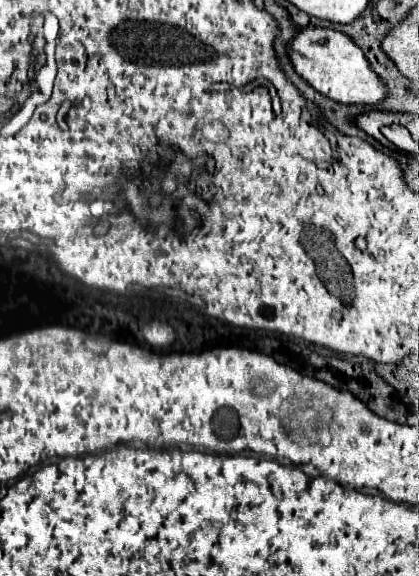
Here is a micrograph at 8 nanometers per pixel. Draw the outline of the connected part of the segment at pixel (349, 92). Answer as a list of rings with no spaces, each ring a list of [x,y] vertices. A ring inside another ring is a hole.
[[[307,28],[291,42],[289,56],[303,80],[335,102],[375,106],[389,98],[387,86],[383,86],[383,80],[371,70],[363,50],[359,50],[359,46],[355,46],[355,42],[351,42],[343,32],[329,28]]]

